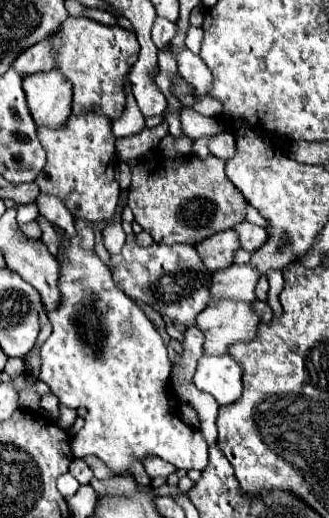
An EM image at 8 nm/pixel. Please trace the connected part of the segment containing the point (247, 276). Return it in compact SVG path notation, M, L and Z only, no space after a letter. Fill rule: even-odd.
M233 264L233 266L225 268L225 270L219 270L219 272L215 272L215 274L213 274L213 298L211 298L211 302L215 302L217 298L241 298L241 300L255 300L253 290L255 290L257 280L259 280L259 274L257 274L257 270L253 270L253 266L249 266L249 264L243 264L243 266Z

